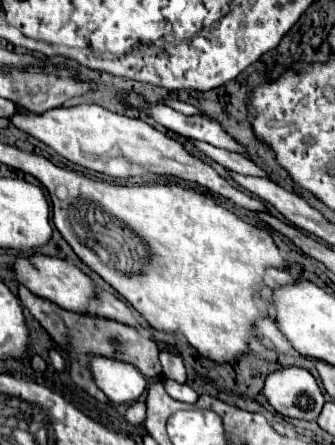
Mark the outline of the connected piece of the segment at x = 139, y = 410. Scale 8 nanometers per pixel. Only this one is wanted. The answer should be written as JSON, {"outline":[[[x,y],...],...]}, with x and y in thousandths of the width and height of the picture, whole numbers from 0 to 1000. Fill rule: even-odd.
{"outline":[[[409,901],[397,906],[373,930],[379,948],[400,960],[418,957],[433,944],[436,919],[436,908],[430,903]]]}

